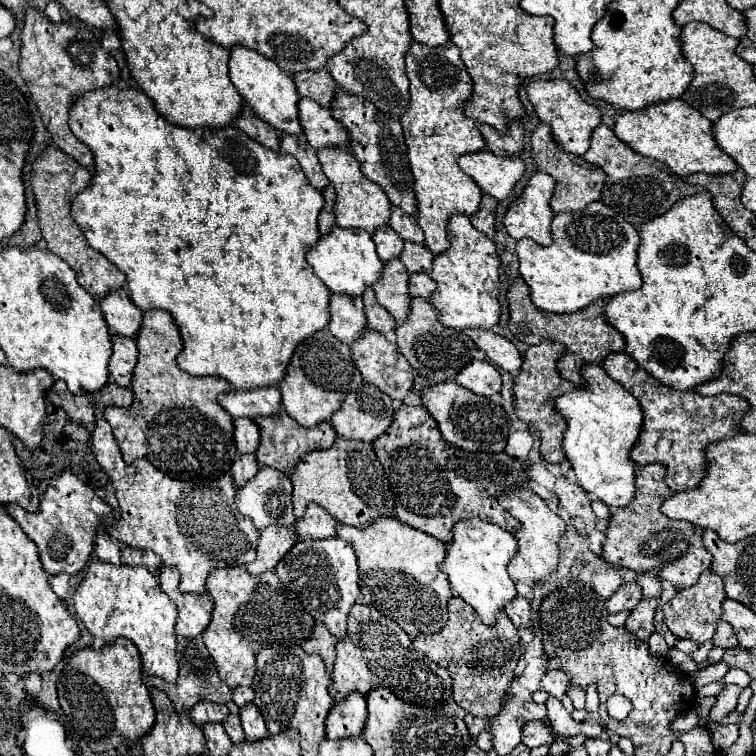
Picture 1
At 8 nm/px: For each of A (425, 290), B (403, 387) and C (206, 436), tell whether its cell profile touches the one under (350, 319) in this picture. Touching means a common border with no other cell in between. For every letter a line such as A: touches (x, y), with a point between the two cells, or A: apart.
A: apart
B: touches (359, 336)
C: apart

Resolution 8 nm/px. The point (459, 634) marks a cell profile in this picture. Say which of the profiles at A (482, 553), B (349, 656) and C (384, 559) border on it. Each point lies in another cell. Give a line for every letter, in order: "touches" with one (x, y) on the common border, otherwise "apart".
A: touches (476, 613)
B: touches (435, 663)
C: touches (438, 627)

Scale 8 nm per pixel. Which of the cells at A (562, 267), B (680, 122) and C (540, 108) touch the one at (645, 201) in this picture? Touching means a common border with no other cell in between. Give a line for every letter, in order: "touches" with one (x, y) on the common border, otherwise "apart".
A: touches (618, 214)
B: touches (645, 155)
C: touches (589, 138)

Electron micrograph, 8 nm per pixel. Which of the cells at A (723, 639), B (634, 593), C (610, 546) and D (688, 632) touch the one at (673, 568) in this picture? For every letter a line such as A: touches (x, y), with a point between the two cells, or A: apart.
A: apart
B: apart
C: touches (675, 558)
D: touches (697, 580)

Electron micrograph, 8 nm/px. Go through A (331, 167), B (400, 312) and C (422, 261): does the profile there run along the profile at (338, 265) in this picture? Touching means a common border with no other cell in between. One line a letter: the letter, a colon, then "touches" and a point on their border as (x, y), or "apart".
A: touches (353, 227)
B: touches (381, 275)
C: apart

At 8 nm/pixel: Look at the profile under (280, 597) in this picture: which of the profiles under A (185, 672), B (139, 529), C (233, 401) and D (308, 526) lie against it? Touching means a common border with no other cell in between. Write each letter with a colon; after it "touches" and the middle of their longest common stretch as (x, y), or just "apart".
A: touches (214, 663)
B: touches (220, 568)
C: apart
D: apart

